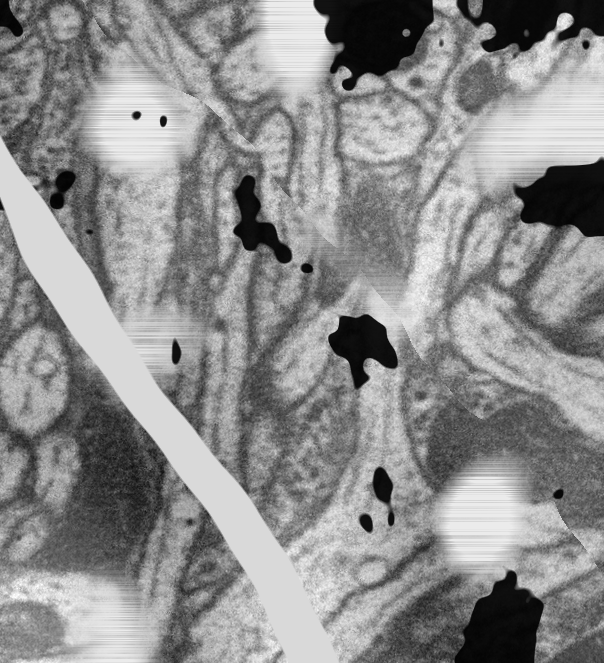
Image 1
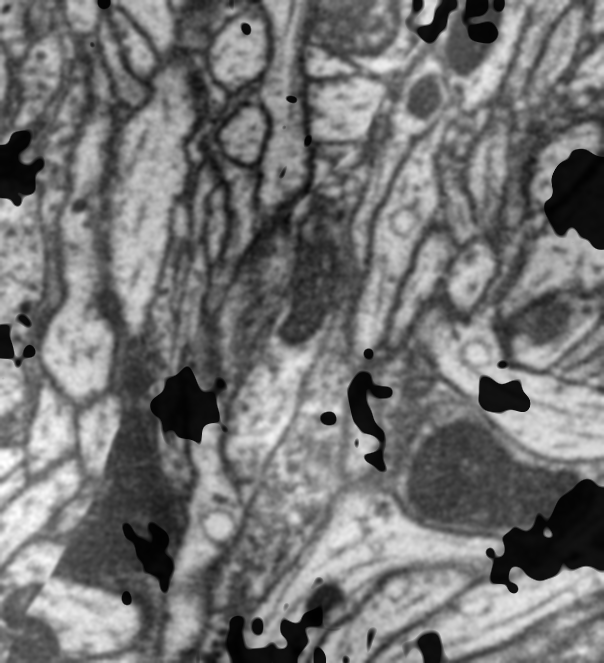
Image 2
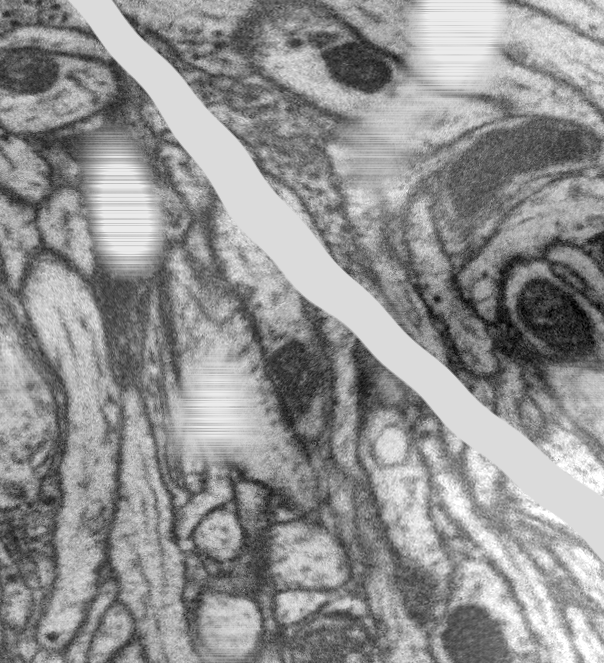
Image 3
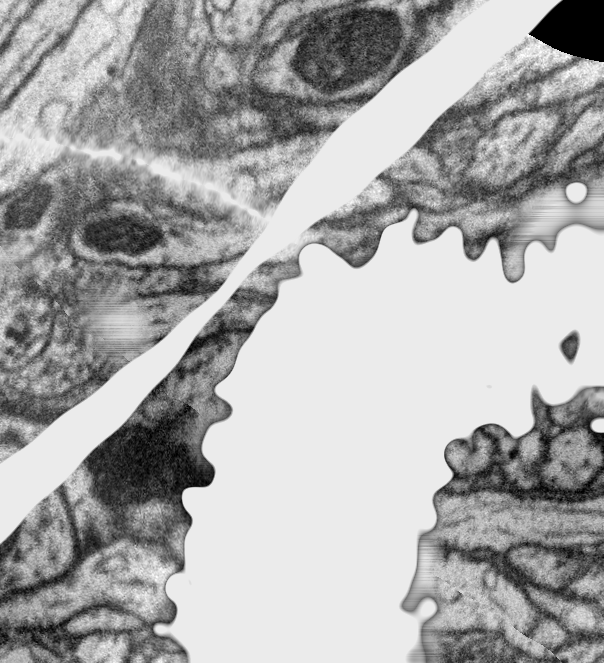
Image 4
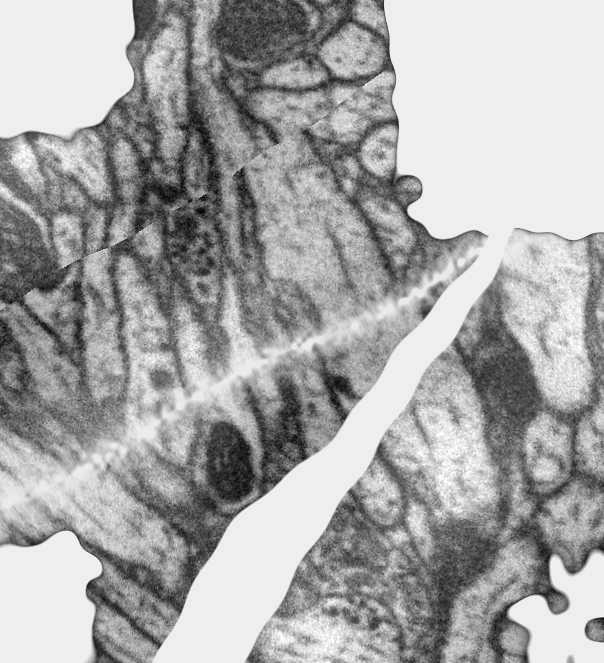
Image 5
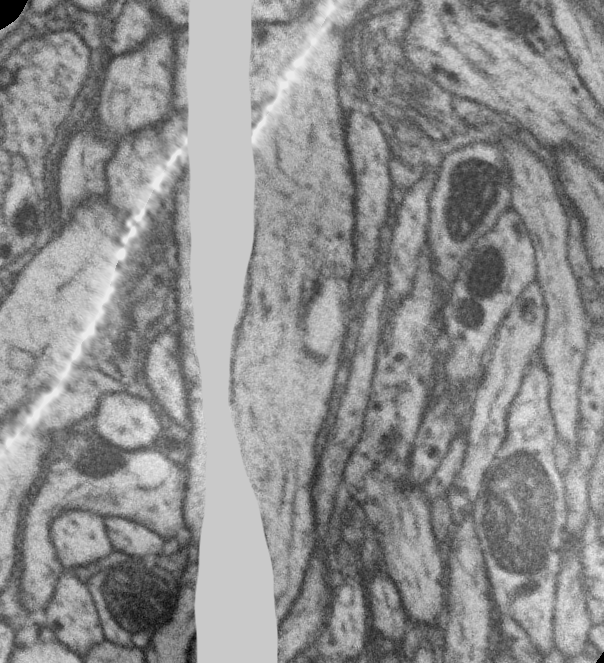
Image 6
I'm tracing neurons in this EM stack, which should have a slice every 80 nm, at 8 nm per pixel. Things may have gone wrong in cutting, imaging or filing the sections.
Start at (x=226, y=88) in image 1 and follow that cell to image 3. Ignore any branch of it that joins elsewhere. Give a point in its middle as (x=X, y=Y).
(x=231, y=623)

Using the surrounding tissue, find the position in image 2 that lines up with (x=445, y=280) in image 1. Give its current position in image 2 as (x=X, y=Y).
(x=400, y=283)

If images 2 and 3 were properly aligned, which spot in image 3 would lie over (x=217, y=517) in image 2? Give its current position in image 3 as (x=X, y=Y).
(x=193, y=178)

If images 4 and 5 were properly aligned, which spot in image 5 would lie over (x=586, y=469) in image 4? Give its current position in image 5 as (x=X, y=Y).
(x=370, y=42)

